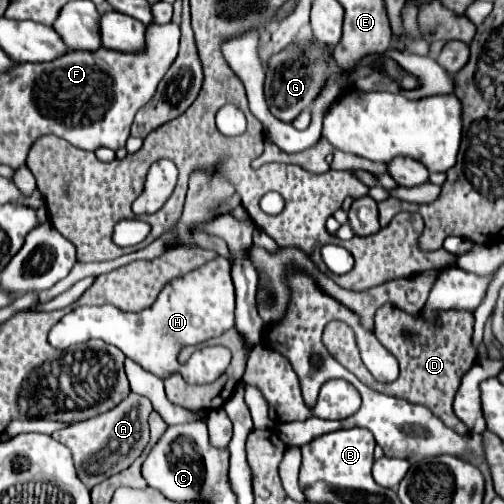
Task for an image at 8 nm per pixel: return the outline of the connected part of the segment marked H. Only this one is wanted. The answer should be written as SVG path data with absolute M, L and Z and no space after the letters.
M214 257L204 267L172 279L160 291L154 305L138 313L122 313L112 305L76 307L50 329L48 343L56 349L68 349L90 339L104 339L124 355L132 355L146 371L166 379L170 373L176 373L176 357L184 345L198 345L206 337L218 337L234 327L234 285L230 271L232 263L228 259Z

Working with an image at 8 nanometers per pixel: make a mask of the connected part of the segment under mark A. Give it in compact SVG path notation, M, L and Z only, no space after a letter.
M130 393L116 407L112 407L112 411L106 411L104 415L96 415L88 421L72 423L66 429L54 431L54 439L70 447L80 481L88 489L92 489L96 483L108 479L110 475L124 471L142 453L142 449L148 443L150 411L152 411L152 403L146 397Z

